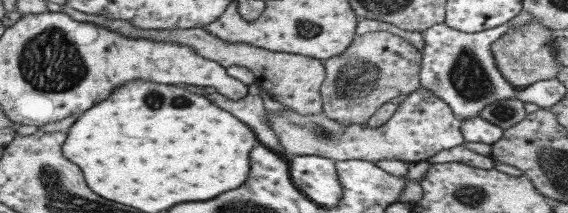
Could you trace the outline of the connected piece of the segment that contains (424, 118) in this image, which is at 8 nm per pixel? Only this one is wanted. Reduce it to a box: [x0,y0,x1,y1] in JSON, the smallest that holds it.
[266,87,463,163]

